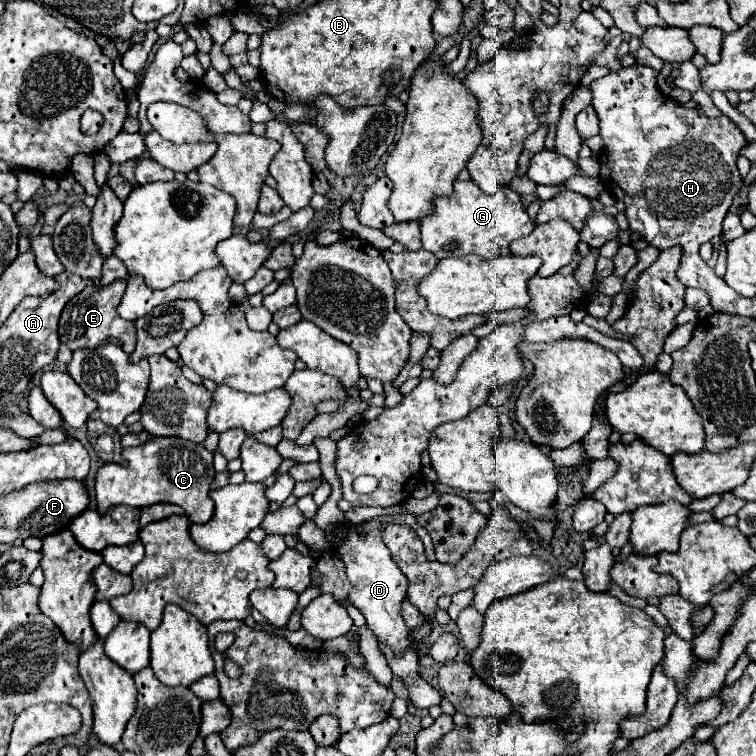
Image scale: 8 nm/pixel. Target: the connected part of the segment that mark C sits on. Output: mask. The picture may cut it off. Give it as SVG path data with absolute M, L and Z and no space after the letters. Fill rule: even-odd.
M151 438L149 442L125 448L125 464L103 464L95 478L97 510L107 512L111 506L127 504L135 508L157 502L179 504L195 524L211 520L215 504L209 498L209 486L215 478L213 454L201 444L191 444L181 438Z

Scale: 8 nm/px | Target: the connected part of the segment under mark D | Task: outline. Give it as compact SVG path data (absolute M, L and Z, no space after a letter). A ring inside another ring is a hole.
M383 518L369 520L357 526L345 526L347 540L337 548L337 554L345 562L347 576L353 584L349 600L361 610L361 614L367 620L367 628L375 634L375 638L383 642L387 648L391 648L393 654L401 656L403 652L415 646L411 628L407 628L399 610L401 602L407 596L407 576L403 576L397 564L391 560L391 552L381 540L381 530L379 530L381 524L385 524Z

